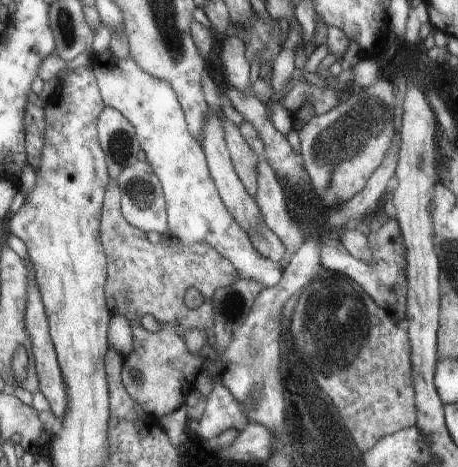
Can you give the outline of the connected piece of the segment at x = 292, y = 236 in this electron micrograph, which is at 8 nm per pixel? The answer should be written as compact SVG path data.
M260 158L260 162L256 164L256 172L258 172L258 192L254 194L254 198L262 212L262 222L272 232L276 232L282 238L288 252L294 254L304 242L304 236L288 214L286 192L278 182L278 176L268 160Z

